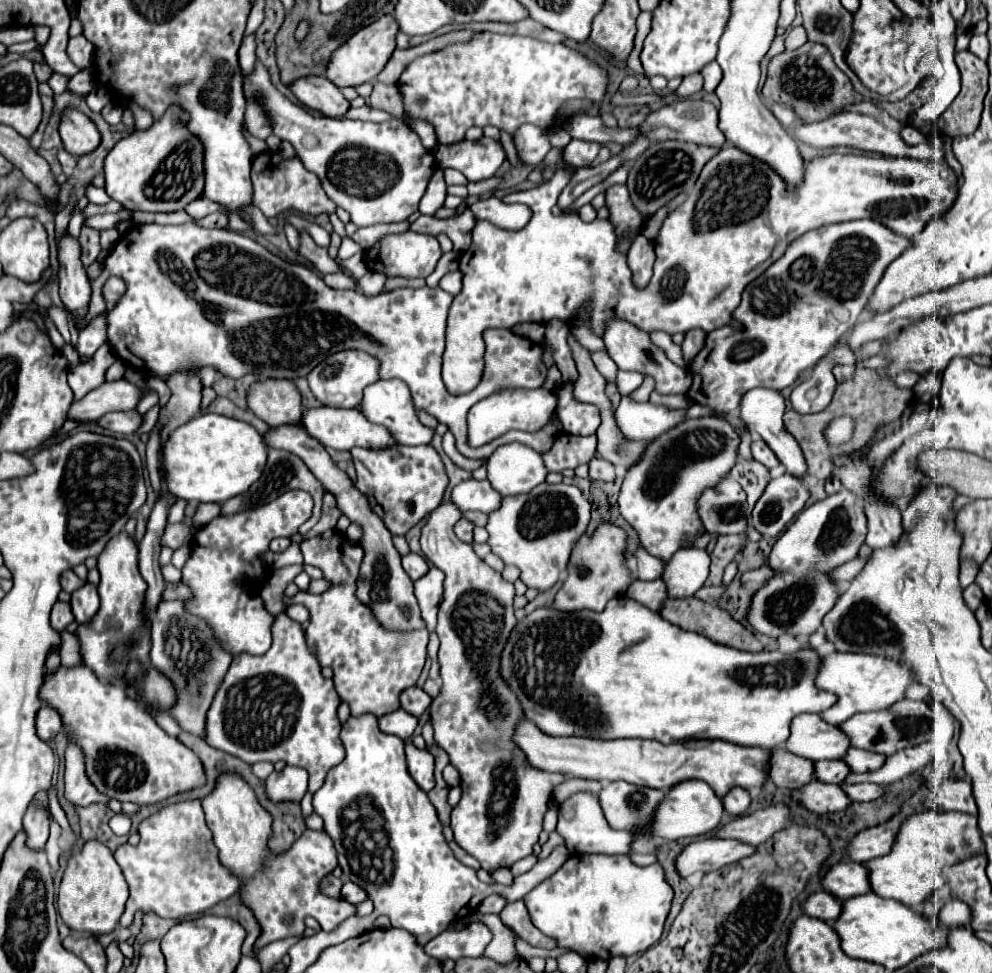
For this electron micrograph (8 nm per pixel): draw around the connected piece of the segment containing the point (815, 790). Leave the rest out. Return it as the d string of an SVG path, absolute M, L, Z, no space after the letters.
M811 782L801 792L791 794L797 802L801 802L805 808L817 812L817 814L829 814L829 812L841 812L851 804L851 798L843 792L837 784L825 784L825 782Z

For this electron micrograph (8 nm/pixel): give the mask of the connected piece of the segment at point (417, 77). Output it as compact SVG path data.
M475 34L467 44L453 44L429 56L413 60L399 80L399 92L403 94L405 112L415 118L427 118L435 124L439 144L454 144L465 138L471 126L497 126L509 136L515 136L521 124L529 122L541 130L551 130L555 116L569 100L589 100L591 106L577 114L599 116L601 104L609 88L609 72L595 60L587 58L579 50L565 44L549 44L523 36L501 34Z

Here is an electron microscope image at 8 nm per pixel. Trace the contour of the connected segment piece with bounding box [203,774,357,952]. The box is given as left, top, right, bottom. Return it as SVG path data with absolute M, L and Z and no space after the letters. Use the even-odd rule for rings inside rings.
M223 774L219 786L203 800L205 820L213 832L213 842L219 850L219 862L241 880L239 898L253 912L261 934L255 942L255 952L265 948L269 942L279 938L289 938L303 934L305 918L313 916L325 932L337 928L345 918L357 912L347 900L335 900L321 892L321 880L337 866L337 850L327 836L327 832L305 830L293 846L281 854L269 850L269 832L271 832L271 814L265 812L251 786L235 774ZM285 914L295 914L291 926L283 924Z

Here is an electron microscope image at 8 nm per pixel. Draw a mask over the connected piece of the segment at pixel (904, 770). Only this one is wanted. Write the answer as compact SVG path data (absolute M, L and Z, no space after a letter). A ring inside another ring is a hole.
M929 744L913 746L911 750L899 750L899 754L891 754L883 768L863 774L849 774L849 778L843 784L859 784L859 782L873 782L873 784L893 784L899 782L913 772L923 770L927 764L933 762L933 752Z

